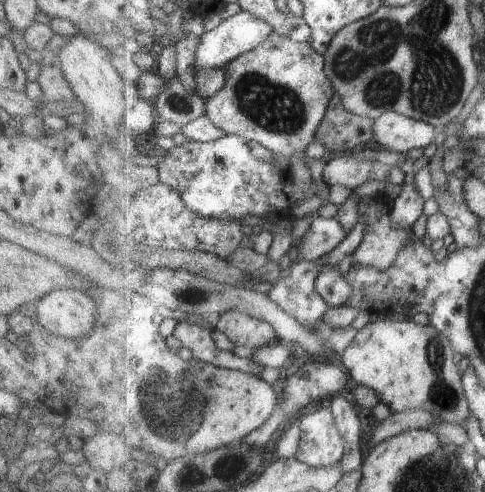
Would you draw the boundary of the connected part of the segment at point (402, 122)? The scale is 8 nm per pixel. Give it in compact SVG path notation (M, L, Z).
M389 111L374 121L374 145L405 153L436 144L441 138L438 131L431 123Z

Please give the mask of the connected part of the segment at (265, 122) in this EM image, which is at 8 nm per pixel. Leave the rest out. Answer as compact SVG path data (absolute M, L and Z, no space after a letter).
M273 32L257 48L238 56L223 67L227 73L227 84L207 100L206 114L227 135L239 135L247 141L255 140L275 156L299 156L309 165L313 159L307 156L305 150L316 140L318 126L322 124L330 102L337 94L325 68L326 58L310 43L298 43Z

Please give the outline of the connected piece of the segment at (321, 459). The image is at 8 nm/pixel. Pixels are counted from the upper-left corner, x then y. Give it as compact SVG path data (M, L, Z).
M320 408L299 420L301 446L296 458L309 467L319 469L341 462L346 441L339 438L335 418L329 409Z

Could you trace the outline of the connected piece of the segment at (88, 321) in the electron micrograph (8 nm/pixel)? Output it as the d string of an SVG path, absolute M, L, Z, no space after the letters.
M55 289L34 303L36 328L54 337L80 337L94 327L96 306L79 289Z

